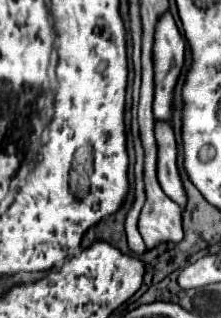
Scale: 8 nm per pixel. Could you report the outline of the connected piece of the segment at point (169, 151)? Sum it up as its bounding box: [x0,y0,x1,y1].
[155,121,187,209]

